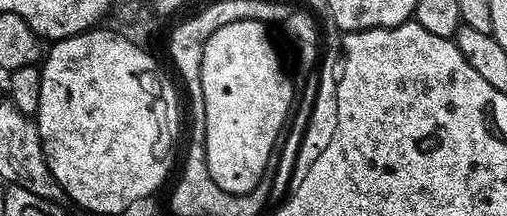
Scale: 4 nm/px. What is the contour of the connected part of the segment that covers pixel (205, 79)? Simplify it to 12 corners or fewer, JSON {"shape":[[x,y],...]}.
{"shape":[[267,23],[204,44],[208,172],[255,189],[294,86]]}

